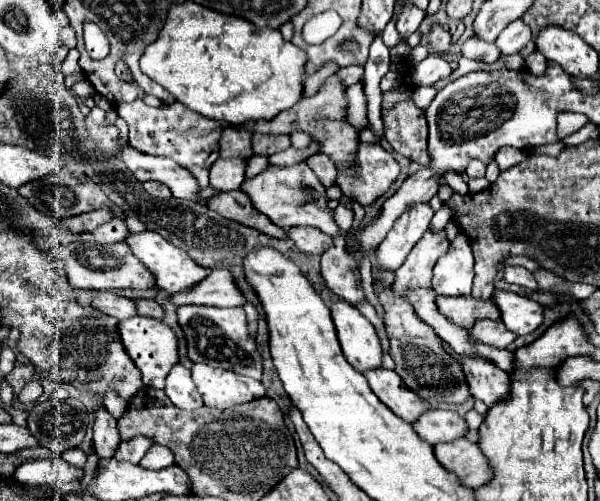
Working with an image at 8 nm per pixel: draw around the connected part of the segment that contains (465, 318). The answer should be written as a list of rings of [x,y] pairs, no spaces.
[[[438,296],[438,310],[442,310],[442,314],[446,314],[446,318],[450,318],[450,322],[456,322],[458,326],[466,326],[472,328],[476,320],[482,318],[490,318],[490,320],[500,320],[500,310],[498,306],[494,306],[492,300],[474,300],[472,296],[456,296],[456,298],[448,298],[448,296]]]

